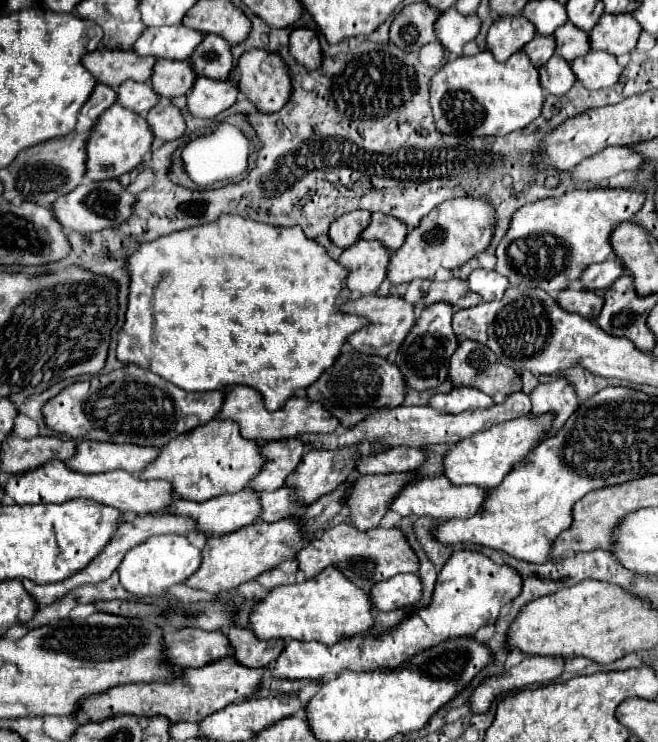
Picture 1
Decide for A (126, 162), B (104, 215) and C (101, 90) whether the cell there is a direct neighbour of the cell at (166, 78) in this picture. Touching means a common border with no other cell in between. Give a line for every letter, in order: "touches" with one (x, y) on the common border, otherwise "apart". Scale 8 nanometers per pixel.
A: apart
B: apart
C: apart

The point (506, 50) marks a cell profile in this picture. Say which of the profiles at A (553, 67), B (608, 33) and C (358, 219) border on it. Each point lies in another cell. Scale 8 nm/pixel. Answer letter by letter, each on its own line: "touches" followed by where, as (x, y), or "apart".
A: apart
B: apart
C: apart

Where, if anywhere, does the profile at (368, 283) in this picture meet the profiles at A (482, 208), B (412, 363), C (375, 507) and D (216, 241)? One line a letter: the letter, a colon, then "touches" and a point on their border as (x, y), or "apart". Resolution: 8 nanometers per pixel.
A: touches (388, 264)
B: apart
C: apart
D: touches (345, 268)

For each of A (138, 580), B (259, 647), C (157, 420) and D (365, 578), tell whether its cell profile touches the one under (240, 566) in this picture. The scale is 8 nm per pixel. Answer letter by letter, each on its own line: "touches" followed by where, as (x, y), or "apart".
A: touches (197, 569)
B: apart
C: apart
D: touches (305, 545)

